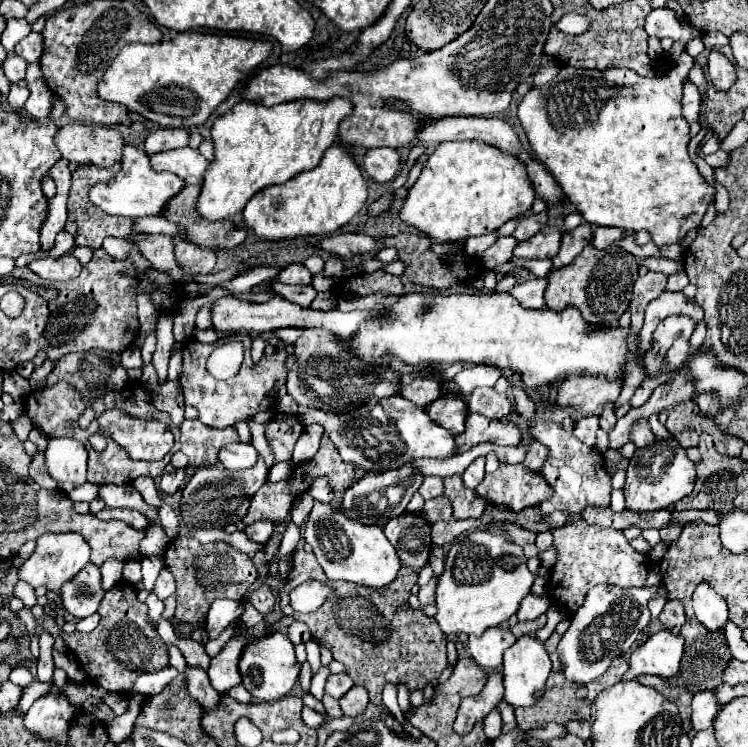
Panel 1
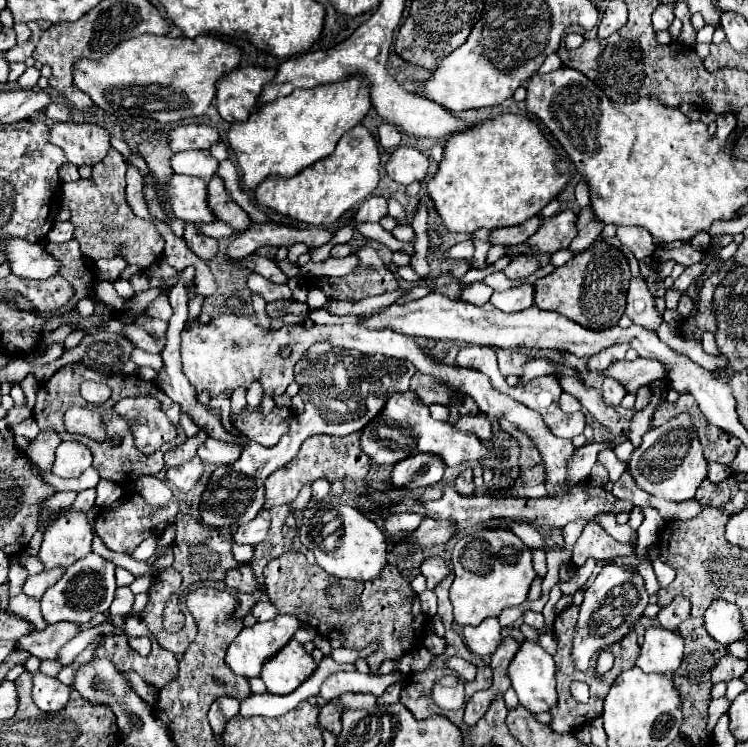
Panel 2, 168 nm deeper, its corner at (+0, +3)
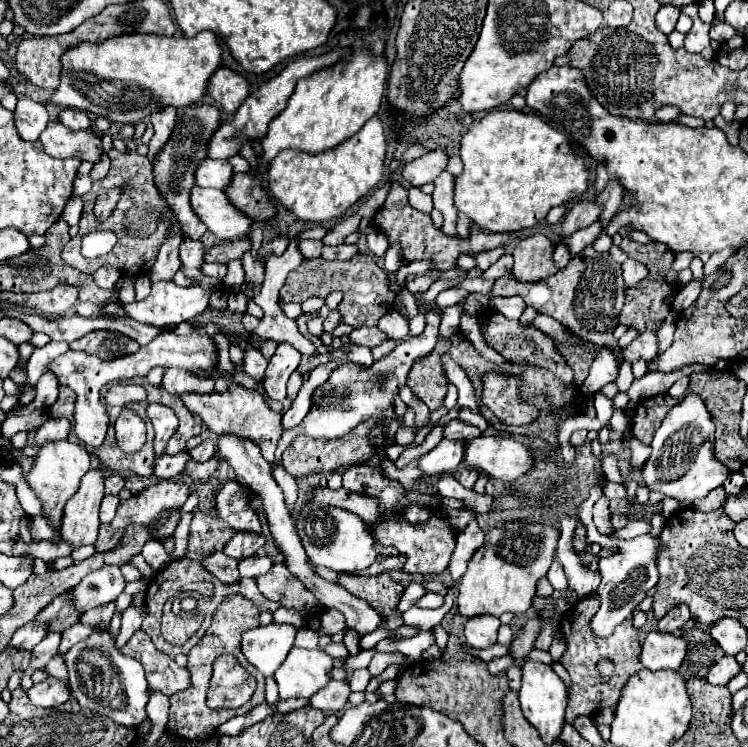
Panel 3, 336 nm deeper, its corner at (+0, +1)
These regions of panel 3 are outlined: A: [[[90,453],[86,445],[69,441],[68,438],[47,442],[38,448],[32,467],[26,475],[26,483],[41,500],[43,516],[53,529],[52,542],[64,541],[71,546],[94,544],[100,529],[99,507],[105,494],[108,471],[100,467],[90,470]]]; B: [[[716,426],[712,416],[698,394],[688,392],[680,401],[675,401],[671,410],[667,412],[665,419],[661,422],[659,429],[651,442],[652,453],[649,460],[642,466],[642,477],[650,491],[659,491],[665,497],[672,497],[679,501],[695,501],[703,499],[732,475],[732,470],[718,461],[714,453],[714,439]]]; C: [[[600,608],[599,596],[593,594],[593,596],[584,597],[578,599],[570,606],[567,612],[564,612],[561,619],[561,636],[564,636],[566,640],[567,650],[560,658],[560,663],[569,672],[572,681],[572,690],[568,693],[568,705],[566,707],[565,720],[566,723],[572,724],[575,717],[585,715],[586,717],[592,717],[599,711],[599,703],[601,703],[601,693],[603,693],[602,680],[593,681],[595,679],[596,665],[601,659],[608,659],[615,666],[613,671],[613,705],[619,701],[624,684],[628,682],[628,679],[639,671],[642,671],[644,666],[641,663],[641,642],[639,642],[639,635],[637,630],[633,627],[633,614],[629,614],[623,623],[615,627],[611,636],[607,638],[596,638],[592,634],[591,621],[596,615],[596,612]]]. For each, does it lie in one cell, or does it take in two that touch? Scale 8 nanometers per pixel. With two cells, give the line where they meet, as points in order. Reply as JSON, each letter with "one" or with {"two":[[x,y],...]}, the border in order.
{"A":{"two":[[89,469],[81,477],[78,489],[63,507],[59,532],[62,540]]},"B":"one","C":"one"}

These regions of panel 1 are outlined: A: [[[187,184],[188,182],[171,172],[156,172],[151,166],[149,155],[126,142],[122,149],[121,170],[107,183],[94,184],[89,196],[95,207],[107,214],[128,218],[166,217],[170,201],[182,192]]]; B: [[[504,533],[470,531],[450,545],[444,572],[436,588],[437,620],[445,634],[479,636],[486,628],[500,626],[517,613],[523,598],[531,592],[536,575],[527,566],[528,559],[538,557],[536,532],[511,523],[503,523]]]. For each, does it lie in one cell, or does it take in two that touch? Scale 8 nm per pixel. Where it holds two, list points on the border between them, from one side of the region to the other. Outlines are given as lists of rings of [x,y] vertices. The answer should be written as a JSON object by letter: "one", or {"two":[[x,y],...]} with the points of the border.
{"A":"one","B":{"two":[[505,532],[512,541],[522,548],[527,559]]}}

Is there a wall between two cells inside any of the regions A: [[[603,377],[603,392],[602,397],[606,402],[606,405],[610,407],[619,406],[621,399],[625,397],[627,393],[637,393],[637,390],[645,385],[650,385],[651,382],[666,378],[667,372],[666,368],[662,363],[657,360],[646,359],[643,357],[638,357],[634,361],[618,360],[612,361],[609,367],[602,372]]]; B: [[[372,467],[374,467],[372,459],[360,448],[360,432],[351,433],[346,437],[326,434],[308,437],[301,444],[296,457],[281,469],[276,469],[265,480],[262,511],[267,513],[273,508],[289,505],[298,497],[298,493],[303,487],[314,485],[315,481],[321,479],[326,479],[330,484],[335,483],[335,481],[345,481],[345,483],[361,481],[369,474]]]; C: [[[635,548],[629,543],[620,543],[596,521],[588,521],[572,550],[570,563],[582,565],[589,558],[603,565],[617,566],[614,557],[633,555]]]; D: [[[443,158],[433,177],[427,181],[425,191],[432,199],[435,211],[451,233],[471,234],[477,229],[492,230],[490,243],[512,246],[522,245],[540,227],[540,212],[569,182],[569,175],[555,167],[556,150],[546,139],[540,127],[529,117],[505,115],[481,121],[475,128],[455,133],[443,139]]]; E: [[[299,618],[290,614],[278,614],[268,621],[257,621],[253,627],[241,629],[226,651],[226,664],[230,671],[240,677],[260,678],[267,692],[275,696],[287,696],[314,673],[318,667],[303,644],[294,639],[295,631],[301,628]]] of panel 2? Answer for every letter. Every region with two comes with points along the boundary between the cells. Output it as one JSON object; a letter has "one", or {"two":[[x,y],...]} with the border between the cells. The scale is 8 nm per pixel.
{"A":{"two":[[605,378],[613,378],[627,392]]},"B":"one","C":"one","D":{"two":[[539,216],[534,214],[518,224],[499,226],[492,230]]},"E":{"two":[[293,638],[261,666],[260,677]]}}

